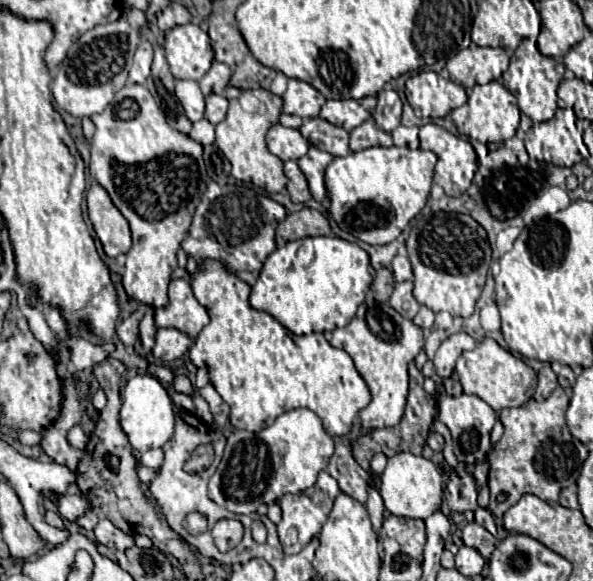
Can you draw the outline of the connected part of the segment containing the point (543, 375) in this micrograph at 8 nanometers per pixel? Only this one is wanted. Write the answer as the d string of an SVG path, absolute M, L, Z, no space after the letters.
M547 364L547 366L543 366L543 368L539 370L539 384L537 384L537 392L535 392L533 398L535 398L537 402L545 400L557 386L559 386L557 376L555 376L555 372L551 370L551 366Z

